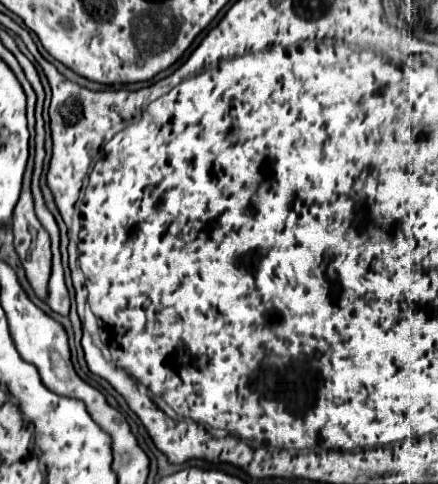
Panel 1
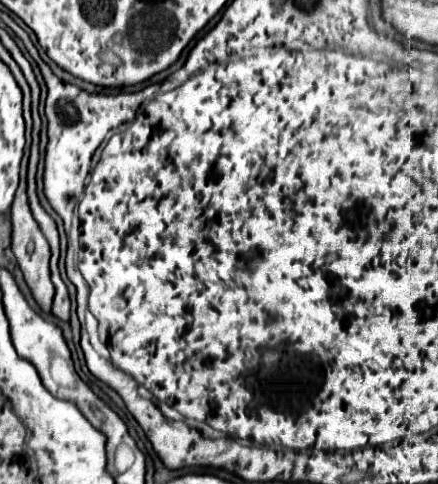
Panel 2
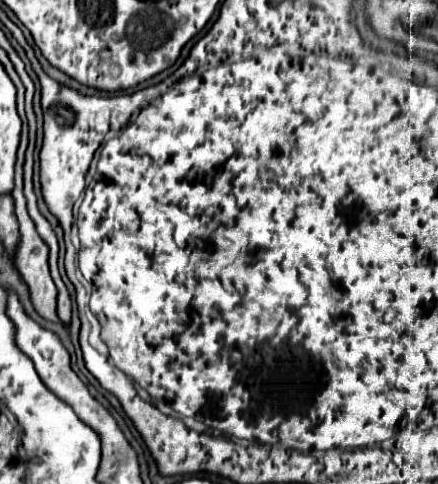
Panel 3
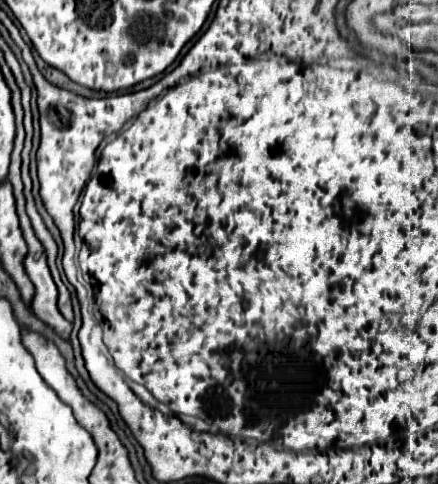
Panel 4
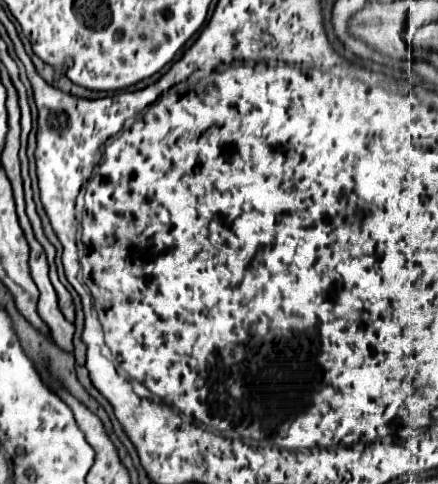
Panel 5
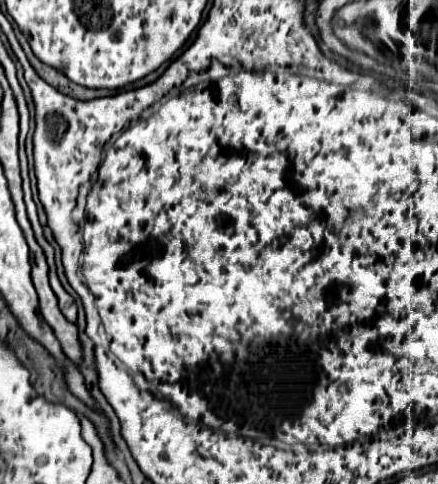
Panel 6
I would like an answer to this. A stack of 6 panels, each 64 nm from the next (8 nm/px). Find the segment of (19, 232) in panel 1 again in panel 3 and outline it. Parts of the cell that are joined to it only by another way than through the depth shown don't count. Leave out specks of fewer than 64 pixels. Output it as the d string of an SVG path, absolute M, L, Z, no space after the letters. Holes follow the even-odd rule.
M22 158L16 160L16 170L14 170L14 190L12 190L12 198L14 198L14 206L16 206L16 216L18 216L18 224L20 224L20 246L18 246L18 254L16 254L16 268L22 274L22 280L28 284L30 288L30 298L34 304L34 310L44 318L50 320L54 324L62 324L62 320L56 314L56 284L52 282L50 270L48 270L48 246L44 244L44 240L38 236L32 218L26 212L26 198L22 194Z

